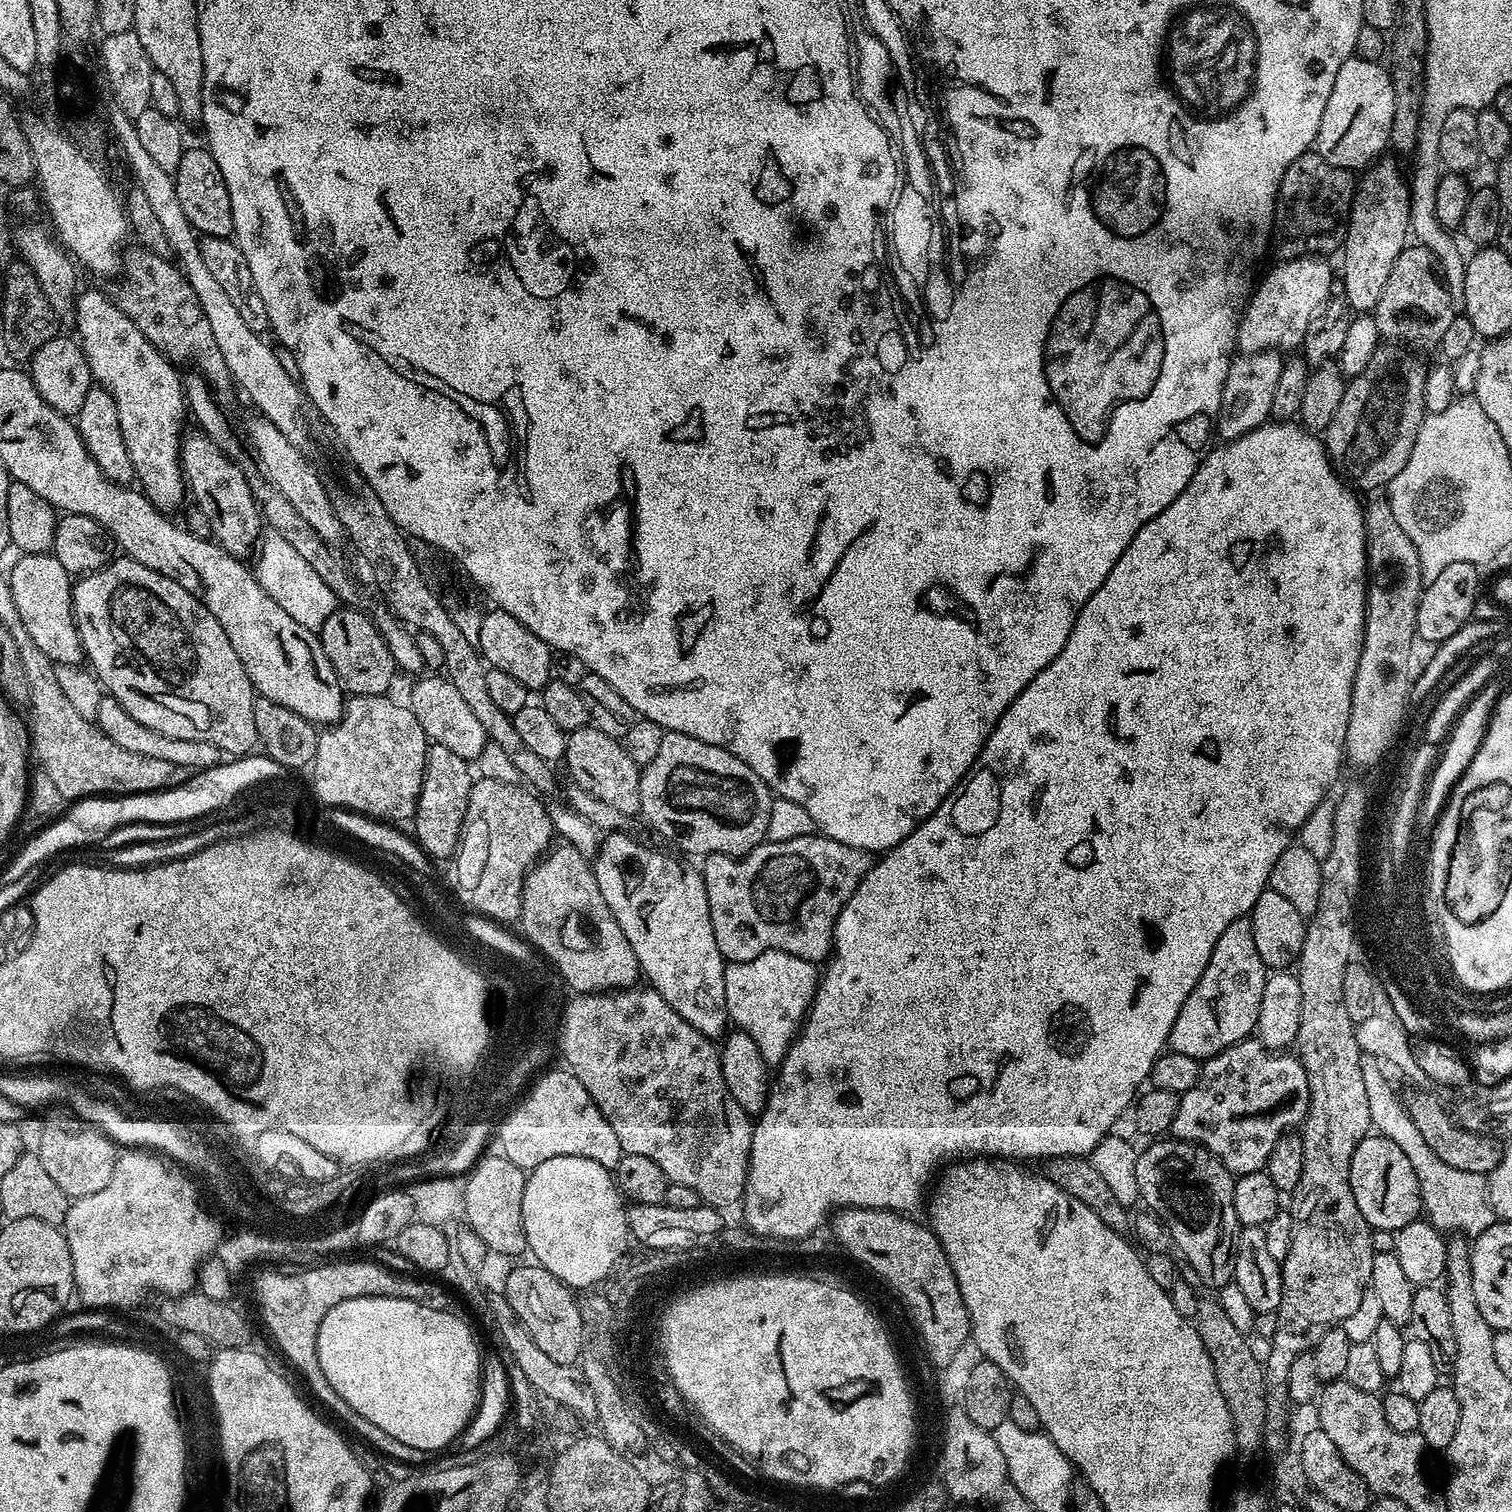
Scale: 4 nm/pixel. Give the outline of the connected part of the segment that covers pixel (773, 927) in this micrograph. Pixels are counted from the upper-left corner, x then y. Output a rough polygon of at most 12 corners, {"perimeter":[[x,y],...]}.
{"perimeter":[[823,834],[703,857],[725,961],[827,961],[873,853]]}

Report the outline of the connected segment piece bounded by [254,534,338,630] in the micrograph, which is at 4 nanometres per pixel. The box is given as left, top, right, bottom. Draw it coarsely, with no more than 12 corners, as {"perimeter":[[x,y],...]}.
{"perimeter":[[275,534],[259,541],[254,571],[266,594],[320,629],[336,595],[298,550]]}

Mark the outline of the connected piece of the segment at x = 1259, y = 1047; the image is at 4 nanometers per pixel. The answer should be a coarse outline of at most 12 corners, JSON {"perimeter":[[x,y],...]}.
{"perimeter":[[1256,1038],[1201,1063],[1171,1135],[1261,1171],[1308,1072]]}

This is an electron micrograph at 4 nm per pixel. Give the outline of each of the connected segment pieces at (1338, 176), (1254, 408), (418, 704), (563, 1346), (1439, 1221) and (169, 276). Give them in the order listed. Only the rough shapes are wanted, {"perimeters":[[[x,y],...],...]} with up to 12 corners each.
{"perimeters":[[[1314,150],[1282,174],[1280,260],[1341,247],[1357,181]],[[1285,357],[1229,363],[1214,432],[1242,438],[1269,423]],[[421,675],[410,707],[431,743],[476,762],[489,742],[456,686]],[[535,1262],[502,1283],[520,1324],[554,1362],[581,1359],[573,1289]],[[1371,1058],[1372,1128],[1410,1158],[1420,1203],[1441,1233],[1498,1220],[1488,1176],[1446,1166]],[[127,257],[120,309],[217,393],[234,381],[194,286],[172,260]]]}

